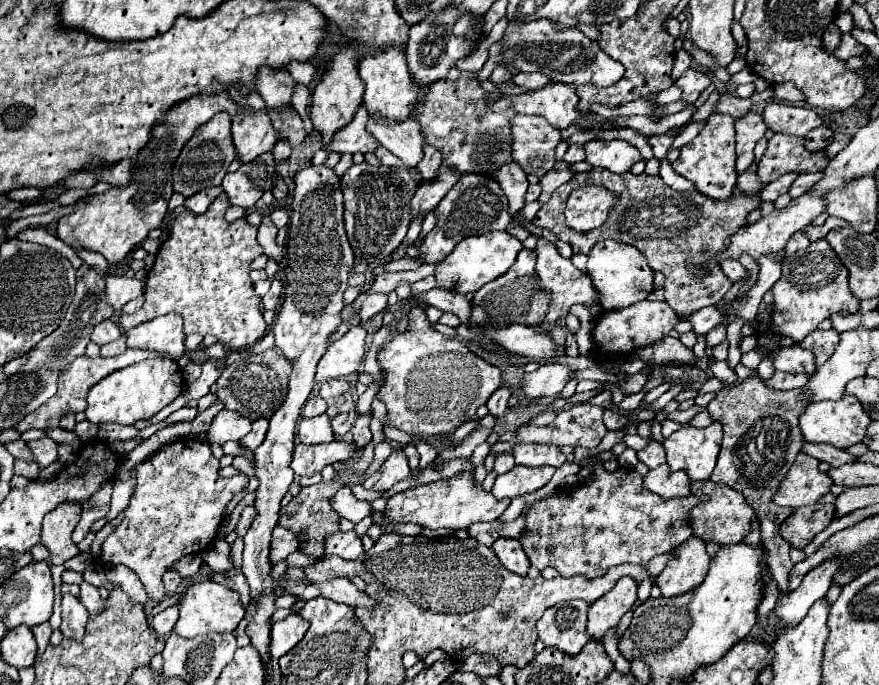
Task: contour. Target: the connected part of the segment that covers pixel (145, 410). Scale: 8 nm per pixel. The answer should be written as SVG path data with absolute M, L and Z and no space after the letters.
M148 360L136 366L128 366L118 370L116 374L100 380L88 392L88 408L86 420L92 424L114 422L122 426L132 426L138 420L148 420L174 402L184 388L184 378L180 366L174 360Z

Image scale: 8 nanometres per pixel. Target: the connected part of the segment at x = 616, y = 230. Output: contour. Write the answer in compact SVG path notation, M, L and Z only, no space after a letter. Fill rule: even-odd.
M592 168L592 172L576 174L570 182L562 184L556 192L552 192L550 200L538 210L534 222L552 230L562 242L568 242L576 254L588 254L590 248L602 240L616 240L636 246L646 256L650 268L666 276L664 292L668 306L686 318L694 310L718 304L722 296L732 288L732 284L718 266L708 270L708 274L704 274L700 282L692 282L692 274L684 270L684 258L688 258L688 254L698 254L700 250L708 250L708 254L724 250L724 242L730 238L730 234L734 234L740 226L748 224L746 216L760 204L762 204L760 192L756 196L742 192L740 196L730 196L726 200L712 200L700 194L698 190L686 190L686 192L672 190L662 182L660 176L648 176L648 174L634 176L632 172L614 174L604 168ZM584 184L586 186L602 184L608 192L616 194L618 202L614 204L614 212L608 214L606 222L600 228L582 234L566 226L564 206L568 196Z

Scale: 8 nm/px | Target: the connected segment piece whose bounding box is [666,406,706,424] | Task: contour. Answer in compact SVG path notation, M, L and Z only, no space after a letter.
M692 406L692 408L688 408L688 410L676 410L676 412L670 412L670 414L666 414L666 418L668 420L674 420L674 422L680 422L680 424L688 424L698 412L702 412L702 410L706 410L706 408L702 408L702 406Z

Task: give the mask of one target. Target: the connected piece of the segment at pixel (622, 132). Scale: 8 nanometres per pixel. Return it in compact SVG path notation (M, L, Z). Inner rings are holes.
M616 128L614 130L600 130L590 129L594 134L598 136L600 140L610 141L613 139L621 139L629 142L639 149L646 161L653 158L653 152L651 146L648 144L648 137L642 135L633 128Z

